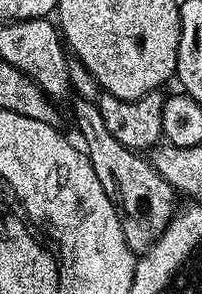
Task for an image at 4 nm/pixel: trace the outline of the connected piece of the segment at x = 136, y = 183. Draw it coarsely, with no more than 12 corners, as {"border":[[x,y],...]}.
{"border":[[72,101],[86,157],[135,254],[175,214],[174,187]]}

